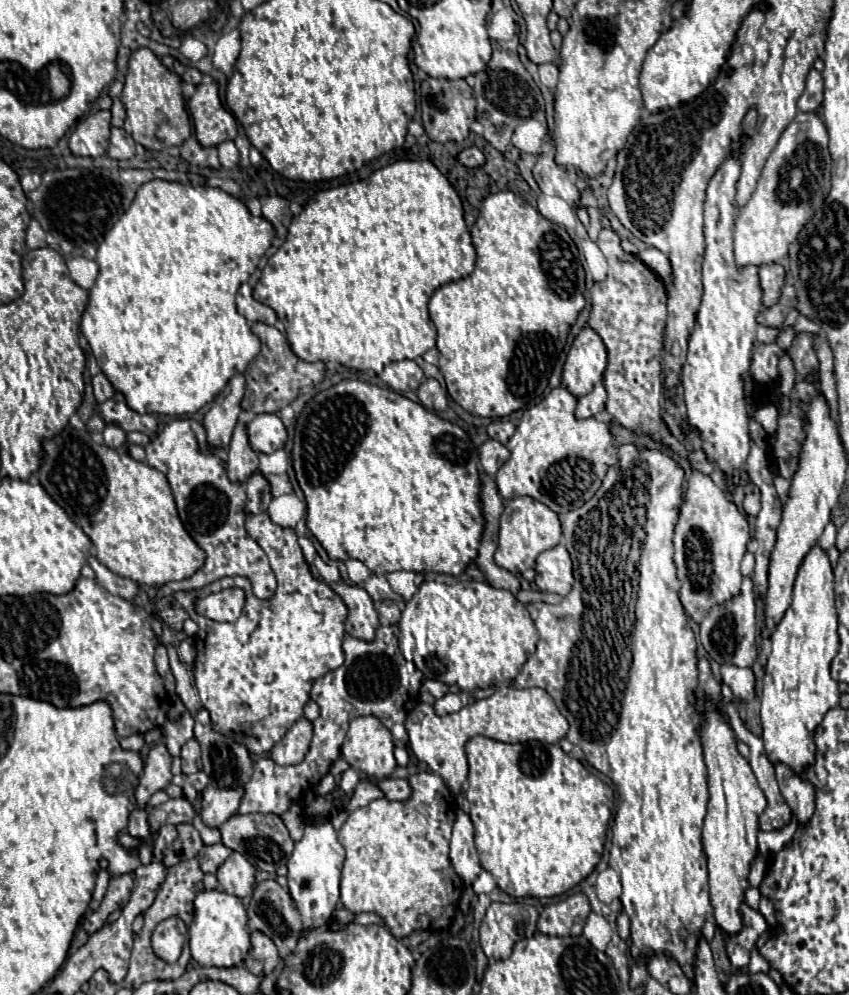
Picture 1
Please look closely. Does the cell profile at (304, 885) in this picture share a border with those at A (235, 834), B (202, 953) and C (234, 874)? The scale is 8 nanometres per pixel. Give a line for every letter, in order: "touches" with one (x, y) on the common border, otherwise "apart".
A: touches (290, 855)
B: apart
C: apart

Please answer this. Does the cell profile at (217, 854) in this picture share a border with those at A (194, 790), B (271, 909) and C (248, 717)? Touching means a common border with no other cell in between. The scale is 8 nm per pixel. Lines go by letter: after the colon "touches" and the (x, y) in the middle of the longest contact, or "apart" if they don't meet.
A: apart
B: apart
C: apart

